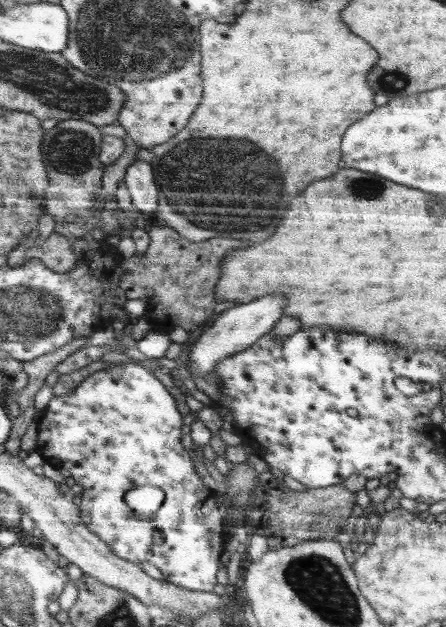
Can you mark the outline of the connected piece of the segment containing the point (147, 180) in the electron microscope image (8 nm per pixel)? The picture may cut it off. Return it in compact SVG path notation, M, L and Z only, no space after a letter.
M136 160L122 181L128 187L132 204L141 212L155 212L158 208L158 186L151 164Z

